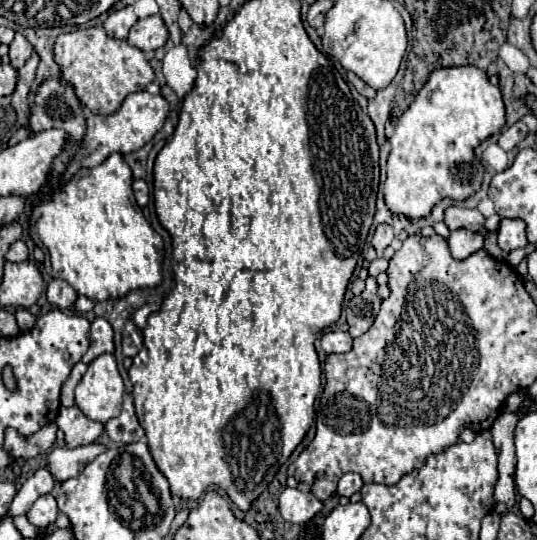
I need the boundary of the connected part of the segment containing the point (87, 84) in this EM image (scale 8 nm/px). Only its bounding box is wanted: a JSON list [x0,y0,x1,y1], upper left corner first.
[55,27,155,113]

